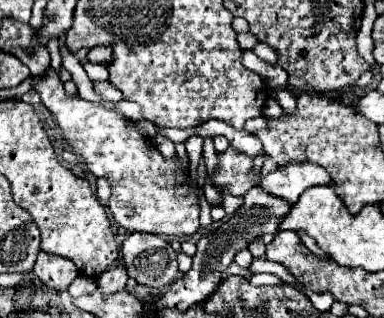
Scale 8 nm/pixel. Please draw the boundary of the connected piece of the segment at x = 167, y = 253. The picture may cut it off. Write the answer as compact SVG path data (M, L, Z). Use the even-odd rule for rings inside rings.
M132 233L122 245L124 263L130 277L140 285L160 289L170 285L178 275L176 253L170 243L152 233Z

